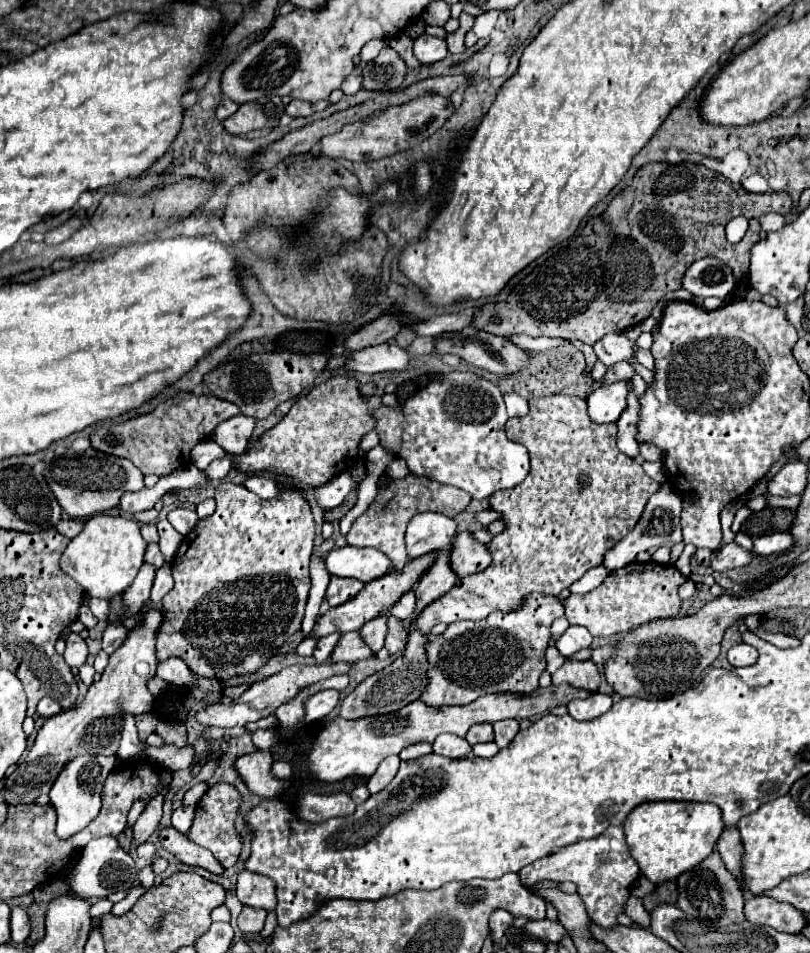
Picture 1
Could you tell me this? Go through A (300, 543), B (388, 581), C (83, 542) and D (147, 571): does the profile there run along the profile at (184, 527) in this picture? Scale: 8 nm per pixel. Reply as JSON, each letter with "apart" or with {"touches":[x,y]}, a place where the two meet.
{"A":{"touches":[193,528]},"B":"apart","C":"apart","D":"apart"}

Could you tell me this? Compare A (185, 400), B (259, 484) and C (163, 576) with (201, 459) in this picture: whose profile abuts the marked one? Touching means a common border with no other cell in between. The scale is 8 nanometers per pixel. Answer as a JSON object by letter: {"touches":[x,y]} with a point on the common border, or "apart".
{"A":{"touches":[194,446]},"B":"apart","C":"apart"}

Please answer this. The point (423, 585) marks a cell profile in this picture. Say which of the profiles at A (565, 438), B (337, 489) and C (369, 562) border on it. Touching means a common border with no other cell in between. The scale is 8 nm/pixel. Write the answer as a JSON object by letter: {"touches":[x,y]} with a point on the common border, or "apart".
{"A":{"touches":[436,599]},"B":"apart","C":"apart"}

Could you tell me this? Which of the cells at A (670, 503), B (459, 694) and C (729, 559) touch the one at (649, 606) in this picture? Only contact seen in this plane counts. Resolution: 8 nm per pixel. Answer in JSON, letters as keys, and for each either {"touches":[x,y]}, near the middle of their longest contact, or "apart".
{"A":{"touches":[622,567]},"B":{"touches":[563,607]},"C":"apart"}

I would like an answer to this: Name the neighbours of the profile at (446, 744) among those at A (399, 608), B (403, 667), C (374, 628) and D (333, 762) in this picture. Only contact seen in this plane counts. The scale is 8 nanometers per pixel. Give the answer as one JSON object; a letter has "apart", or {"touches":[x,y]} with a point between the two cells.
{"A":"apart","B":"apart","C":"apart","D":{"touches":[450,733]}}

